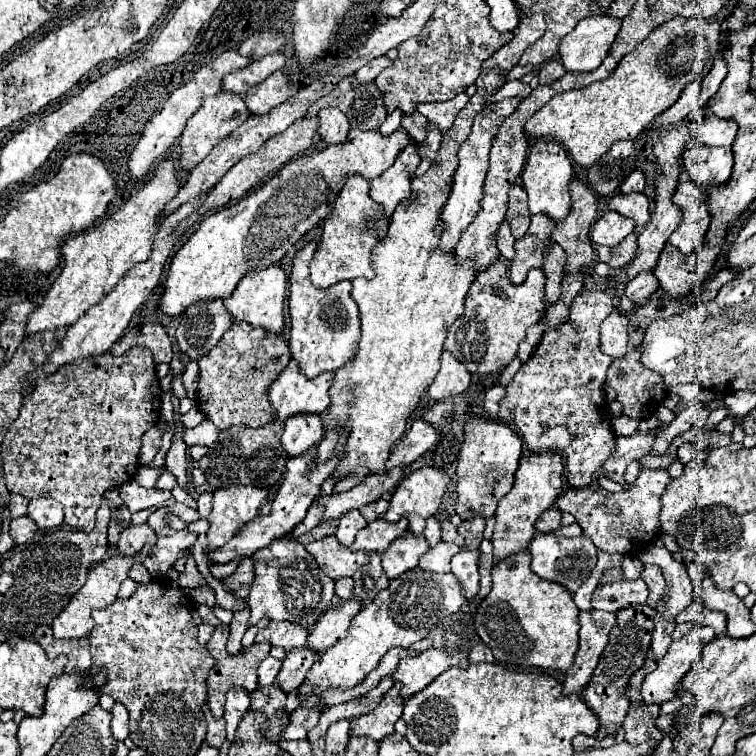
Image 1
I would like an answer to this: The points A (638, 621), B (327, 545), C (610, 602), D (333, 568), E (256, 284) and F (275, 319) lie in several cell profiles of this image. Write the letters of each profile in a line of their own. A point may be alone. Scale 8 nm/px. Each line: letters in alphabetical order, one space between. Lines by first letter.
A
B D
C
E F

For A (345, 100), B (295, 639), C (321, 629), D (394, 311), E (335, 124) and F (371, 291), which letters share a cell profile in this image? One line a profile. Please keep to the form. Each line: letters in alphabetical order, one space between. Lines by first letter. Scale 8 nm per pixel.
A
B
C
D F
E

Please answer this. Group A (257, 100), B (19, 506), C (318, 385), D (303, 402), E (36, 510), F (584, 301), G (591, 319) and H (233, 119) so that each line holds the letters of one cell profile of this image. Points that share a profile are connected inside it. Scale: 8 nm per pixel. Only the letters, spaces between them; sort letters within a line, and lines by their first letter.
A
B
C D
E
F G
H

